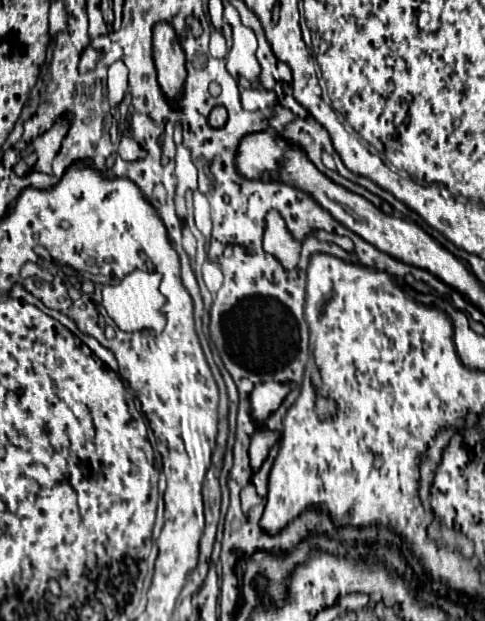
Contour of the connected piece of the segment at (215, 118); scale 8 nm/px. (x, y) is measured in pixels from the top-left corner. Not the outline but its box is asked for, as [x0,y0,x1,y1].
[208,107,228,129]

